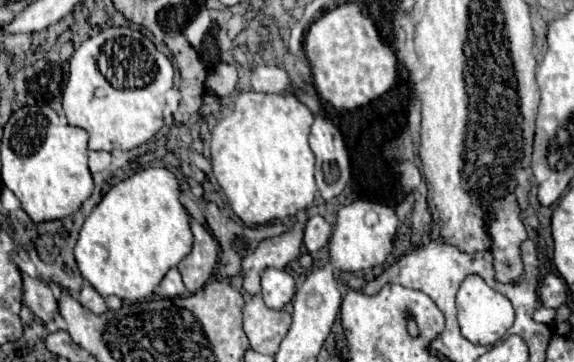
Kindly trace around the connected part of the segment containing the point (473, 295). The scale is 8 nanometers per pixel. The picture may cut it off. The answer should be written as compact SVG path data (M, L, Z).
M468 277L460 285L460 291L456 295L456 309L458 309L460 333L474 345L494 345L498 339L506 335L506 331L514 323L512 303L500 293L492 291L482 277Z

